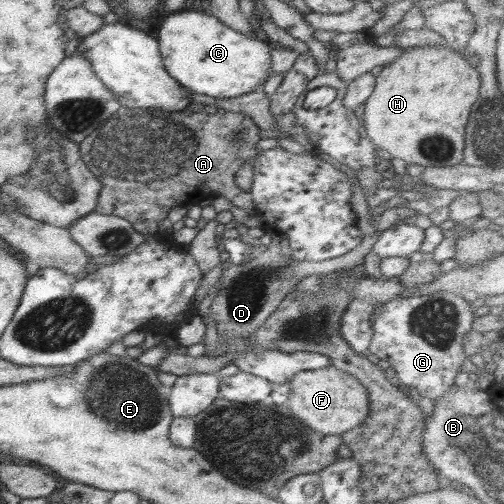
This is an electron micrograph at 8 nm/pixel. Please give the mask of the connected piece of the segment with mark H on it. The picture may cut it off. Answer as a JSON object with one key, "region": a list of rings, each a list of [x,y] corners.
{"region":[[[445,44],[436,45],[424,45],[424,46],[414,46],[402,49],[400,56],[390,62],[390,64],[384,65],[381,73],[375,77],[375,87],[372,94],[366,100],[366,105],[364,106],[364,116],[363,122],[365,123],[365,129],[368,138],[373,142],[380,152],[385,153],[390,158],[400,158],[404,160],[407,164],[420,164],[424,167],[429,166],[448,166],[460,164],[464,160],[464,130],[466,130],[466,122],[468,122],[468,116],[470,116],[470,110],[472,110],[472,104],[476,102],[478,98],[478,92],[480,92],[480,75],[479,72],[472,66],[468,64],[468,60],[462,56],[461,50],[452,50]]]}

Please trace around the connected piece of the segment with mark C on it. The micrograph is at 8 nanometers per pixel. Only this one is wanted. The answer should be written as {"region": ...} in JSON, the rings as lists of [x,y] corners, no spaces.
{"region":[[[195,5],[192,10],[169,13],[156,40],[164,68],[190,93],[232,98],[256,90],[270,73],[271,50],[263,37],[240,34]]]}

